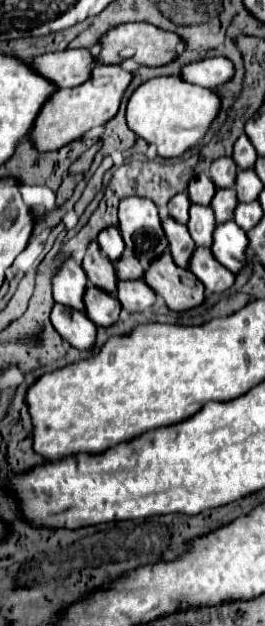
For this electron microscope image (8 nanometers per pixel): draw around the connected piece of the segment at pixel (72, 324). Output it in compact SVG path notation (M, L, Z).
M56 303L50 319L54 329L70 347L78 351L92 351L96 343L96 325L84 313L76 313L74 309Z

